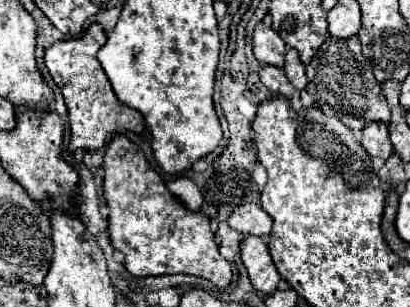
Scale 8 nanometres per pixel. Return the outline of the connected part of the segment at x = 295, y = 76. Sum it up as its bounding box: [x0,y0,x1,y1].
[285,49,307,91]

